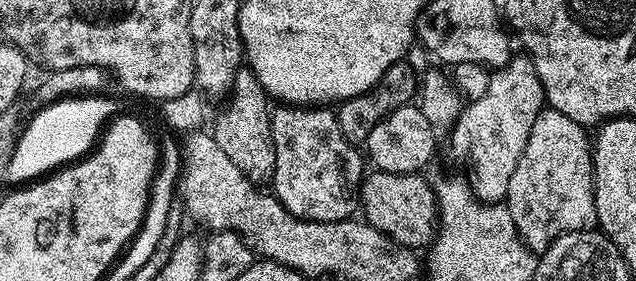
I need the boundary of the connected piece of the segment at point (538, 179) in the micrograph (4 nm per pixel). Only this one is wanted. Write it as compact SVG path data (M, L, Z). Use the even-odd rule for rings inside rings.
M544 108L527 135L527 147L511 175L504 204L515 219L521 241L527 248L543 251L559 235L578 233L597 225L593 190L593 146L586 126Z

